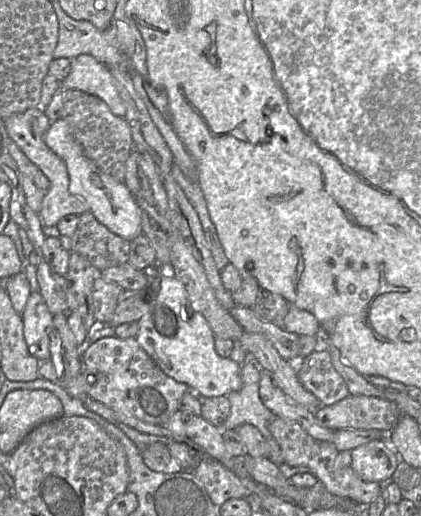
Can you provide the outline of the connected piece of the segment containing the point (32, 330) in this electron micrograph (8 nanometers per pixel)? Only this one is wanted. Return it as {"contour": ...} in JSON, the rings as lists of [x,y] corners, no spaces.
{"contour":[[[31,292],[21,317],[29,352],[38,360],[50,359],[49,335],[52,329],[53,315],[39,292]]]}

